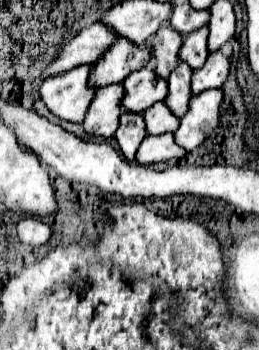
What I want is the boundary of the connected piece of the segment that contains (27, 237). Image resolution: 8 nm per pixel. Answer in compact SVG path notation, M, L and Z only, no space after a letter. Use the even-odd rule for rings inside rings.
M22 218L18 222L18 238L24 242L24 244L30 244L30 246L40 246L40 244L46 244L52 236L52 230L48 224L44 224L42 220L38 218Z

